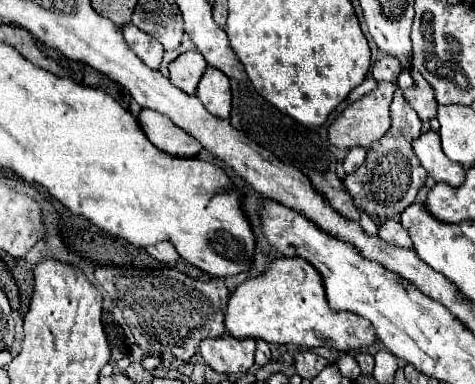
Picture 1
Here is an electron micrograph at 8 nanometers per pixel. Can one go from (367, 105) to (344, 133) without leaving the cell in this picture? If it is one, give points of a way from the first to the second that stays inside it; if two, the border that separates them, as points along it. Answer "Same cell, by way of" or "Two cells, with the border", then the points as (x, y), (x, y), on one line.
Same cell, by way of (355, 121)

